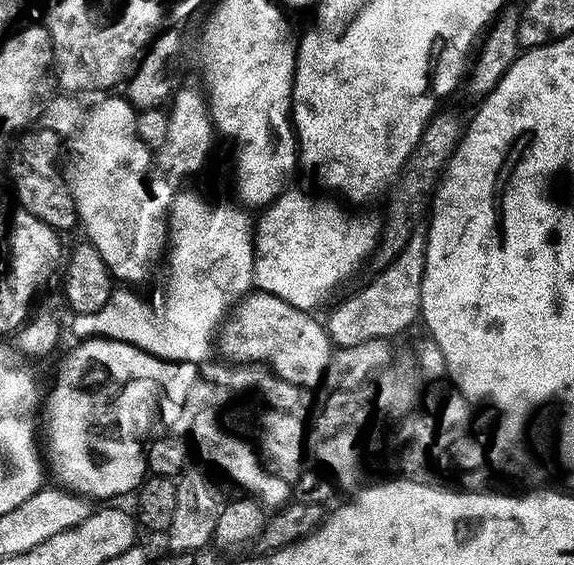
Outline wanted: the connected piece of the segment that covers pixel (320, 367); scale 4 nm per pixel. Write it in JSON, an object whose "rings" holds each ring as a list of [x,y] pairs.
{"rings":[[[255,291],[240,303],[237,321],[230,323],[229,341],[225,348],[241,364],[259,364],[272,369],[277,375],[295,382],[310,390],[317,387],[329,376],[329,367],[335,364],[335,345],[329,337],[329,329],[324,323],[316,320],[312,311],[297,309],[291,302],[284,301],[271,291]]]}

